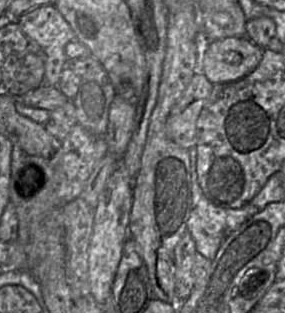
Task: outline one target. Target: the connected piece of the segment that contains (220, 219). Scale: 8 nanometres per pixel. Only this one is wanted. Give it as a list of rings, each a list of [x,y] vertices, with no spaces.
[[[195,147],[189,149],[190,165],[191,165],[191,185],[192,185],[192,211],[187,221],[187,232],[191,234],[195,241],[196,250],[212,261],[227,233],[231,233],[250,219],[260,210],[250,202],[240,208],[221,208],[214,205],[207,199],[201,186],[197,180],[197,150]]]

